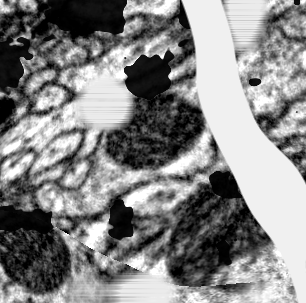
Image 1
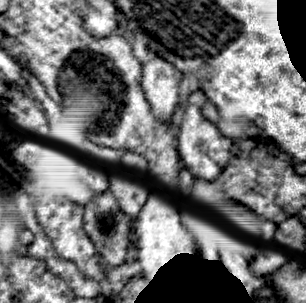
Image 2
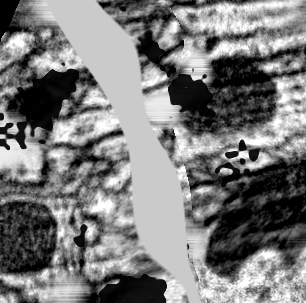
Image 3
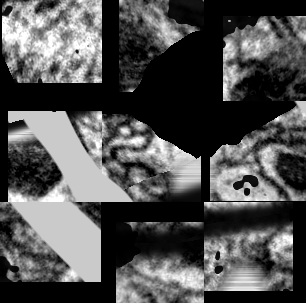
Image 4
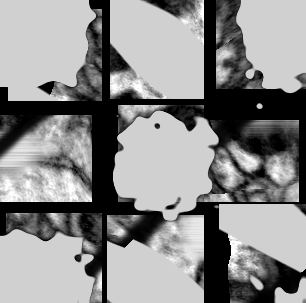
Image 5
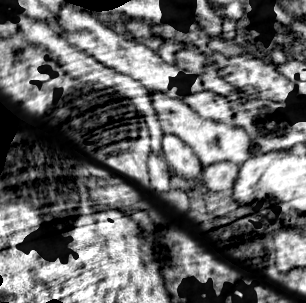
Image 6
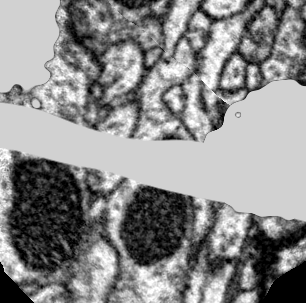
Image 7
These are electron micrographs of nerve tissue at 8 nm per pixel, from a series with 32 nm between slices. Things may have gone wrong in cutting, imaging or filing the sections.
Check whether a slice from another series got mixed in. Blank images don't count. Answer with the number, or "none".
5

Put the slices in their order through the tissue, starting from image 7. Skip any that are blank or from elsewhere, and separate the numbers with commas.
7, 2, 1, 6, 3, 4

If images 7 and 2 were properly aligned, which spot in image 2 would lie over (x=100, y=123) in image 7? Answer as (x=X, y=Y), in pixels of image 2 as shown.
(x=178, y=88)

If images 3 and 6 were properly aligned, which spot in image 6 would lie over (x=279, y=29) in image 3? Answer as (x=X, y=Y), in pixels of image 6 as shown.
(x=68, y=42)

